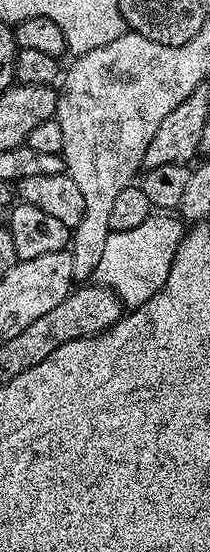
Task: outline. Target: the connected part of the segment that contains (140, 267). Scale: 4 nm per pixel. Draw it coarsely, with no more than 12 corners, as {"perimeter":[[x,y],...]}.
{"perimeter":[[148,212],[111,234],[99,267],[134,302],[164,279],[181,227]]}

